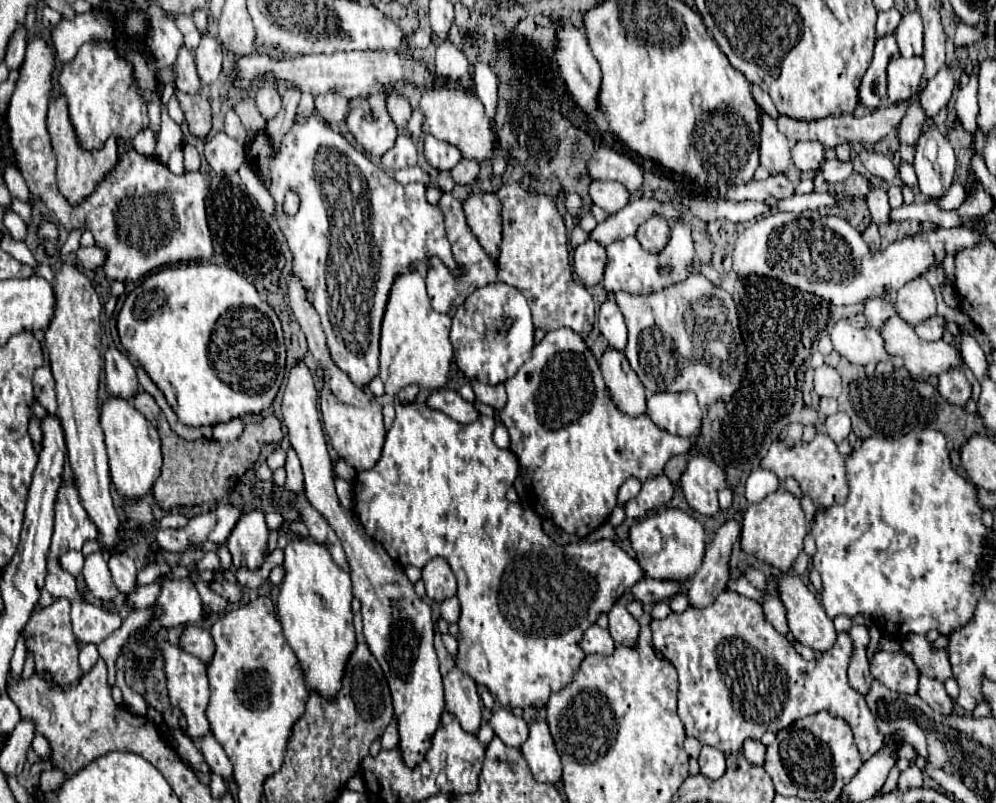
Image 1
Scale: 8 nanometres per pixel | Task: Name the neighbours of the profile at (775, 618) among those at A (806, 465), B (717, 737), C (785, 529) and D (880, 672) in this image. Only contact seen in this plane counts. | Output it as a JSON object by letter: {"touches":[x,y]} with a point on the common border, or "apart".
{"A":"apart","B":{"touches":[770,622]},"C":"apart","D":"apart"}

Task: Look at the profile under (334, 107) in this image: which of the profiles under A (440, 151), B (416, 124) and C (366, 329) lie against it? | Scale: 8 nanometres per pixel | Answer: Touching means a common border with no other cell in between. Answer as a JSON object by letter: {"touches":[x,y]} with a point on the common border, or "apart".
{"A":"apart","B":"apart","C":{"touches":[321,119]}}

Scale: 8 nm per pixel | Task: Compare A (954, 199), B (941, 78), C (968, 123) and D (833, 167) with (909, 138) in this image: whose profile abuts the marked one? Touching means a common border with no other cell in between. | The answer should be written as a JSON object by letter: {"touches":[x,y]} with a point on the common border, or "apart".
{"A":"apart","B":{"touches":[921,109]},"C":"apart","D":"apart"}

